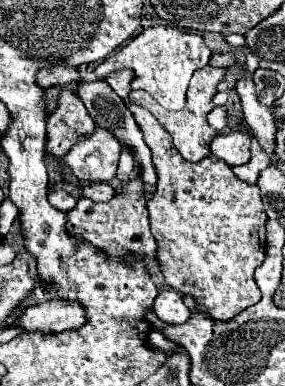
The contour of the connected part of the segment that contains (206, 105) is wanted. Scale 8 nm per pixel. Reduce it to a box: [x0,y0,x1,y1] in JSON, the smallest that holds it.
[129,66,225,162]

